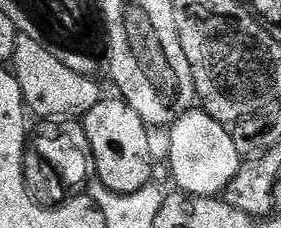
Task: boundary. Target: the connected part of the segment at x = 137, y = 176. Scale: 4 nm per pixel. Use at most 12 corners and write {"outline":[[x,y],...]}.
{"outline":[[126,100],[83,117],[95,176],[115,194],[154,179],[150,129]]}

